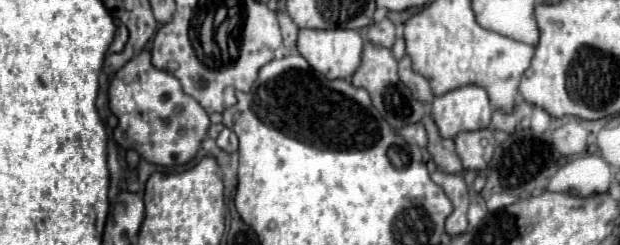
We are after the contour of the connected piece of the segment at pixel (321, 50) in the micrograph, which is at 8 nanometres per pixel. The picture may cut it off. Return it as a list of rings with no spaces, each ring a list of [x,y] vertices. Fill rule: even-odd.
[[[301,29],[297,49],[307,59],[307,63],[315,71],[323,73],[327,79],[349,79],[355,73],[355,69],[359,69],[359,61],[363,55],[363,37],[355,29]]]

